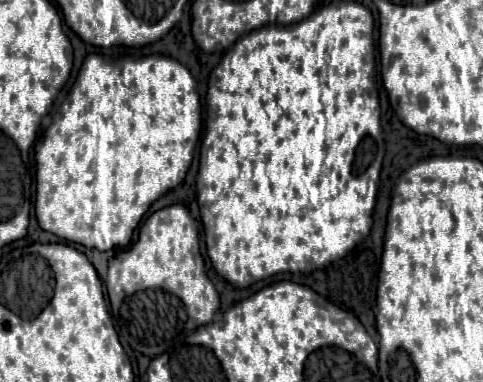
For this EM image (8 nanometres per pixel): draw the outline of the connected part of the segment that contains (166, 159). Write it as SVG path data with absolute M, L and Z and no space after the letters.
M90 54L86 56L80 74L68 92L64 104L60 106L60 112L54 116L54 124L46 128L44 136L36 142L34 156L36 156L36 218L42 230L56 234L58 238L74 244L82 244L86 248L96 248L100 252L114 250L114 248L124 248L130 244L134 230L138 228L142 216L148 212L148 208L162 198L168 190L176 188L192 162L194 148L200 140L200 130L202 130L202 114L200 114L200 100L196 94L196 82L192 74L178 62L166 56L146 56L146 58L124 58L124 60L106 60L100 54Z

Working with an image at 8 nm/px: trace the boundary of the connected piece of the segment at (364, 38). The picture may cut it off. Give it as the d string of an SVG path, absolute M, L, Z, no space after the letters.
M332 2L330 6L318 8L314 14L310 14L306 20L294 24L294 26L264 26L256 32L250 32L246 36L242 36L228 52L222 57L222 62L212 70L210 74L210 82L208 82L208 94L206 94L206 132L204 132L204 140L200 146L200 170L198 170L198 204L200 204L200 216L202 216L202 224L204 224L204 234L206 234L206 250L208 250L208 258L212 260L214 270L228 280L230 284L238 286L238 288L248 288L260 280L266 280L274 274L280 272L302 272L302 274L310 274L314 270L326 268L332 262L344 258L350 250L354 250L368 234L372 228L372 210L376 204L376 190L378 190L378 178L380 178L380 168L382 168L382 158L384 158L384 138L382 138L382 130L380 130L380 104L378 104L378 90L374 84L374 20L368 8L364 8L362 4L356 2Z

